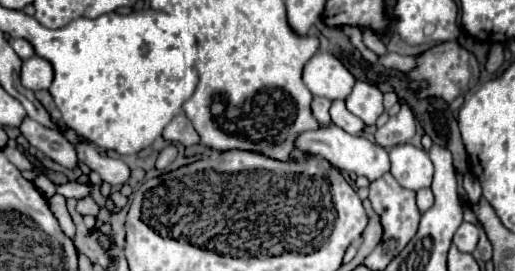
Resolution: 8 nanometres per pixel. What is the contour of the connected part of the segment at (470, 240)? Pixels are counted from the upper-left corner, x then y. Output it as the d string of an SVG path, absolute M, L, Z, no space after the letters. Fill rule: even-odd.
M461 223L461 227L453 237L453 243L463 253L471 253L477 247L477 241L479 241L479 229L473 223Z

